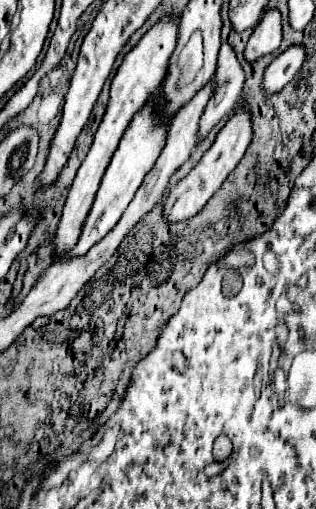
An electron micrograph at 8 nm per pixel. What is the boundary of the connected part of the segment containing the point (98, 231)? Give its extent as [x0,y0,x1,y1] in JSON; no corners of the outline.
[70,105,166,257]

